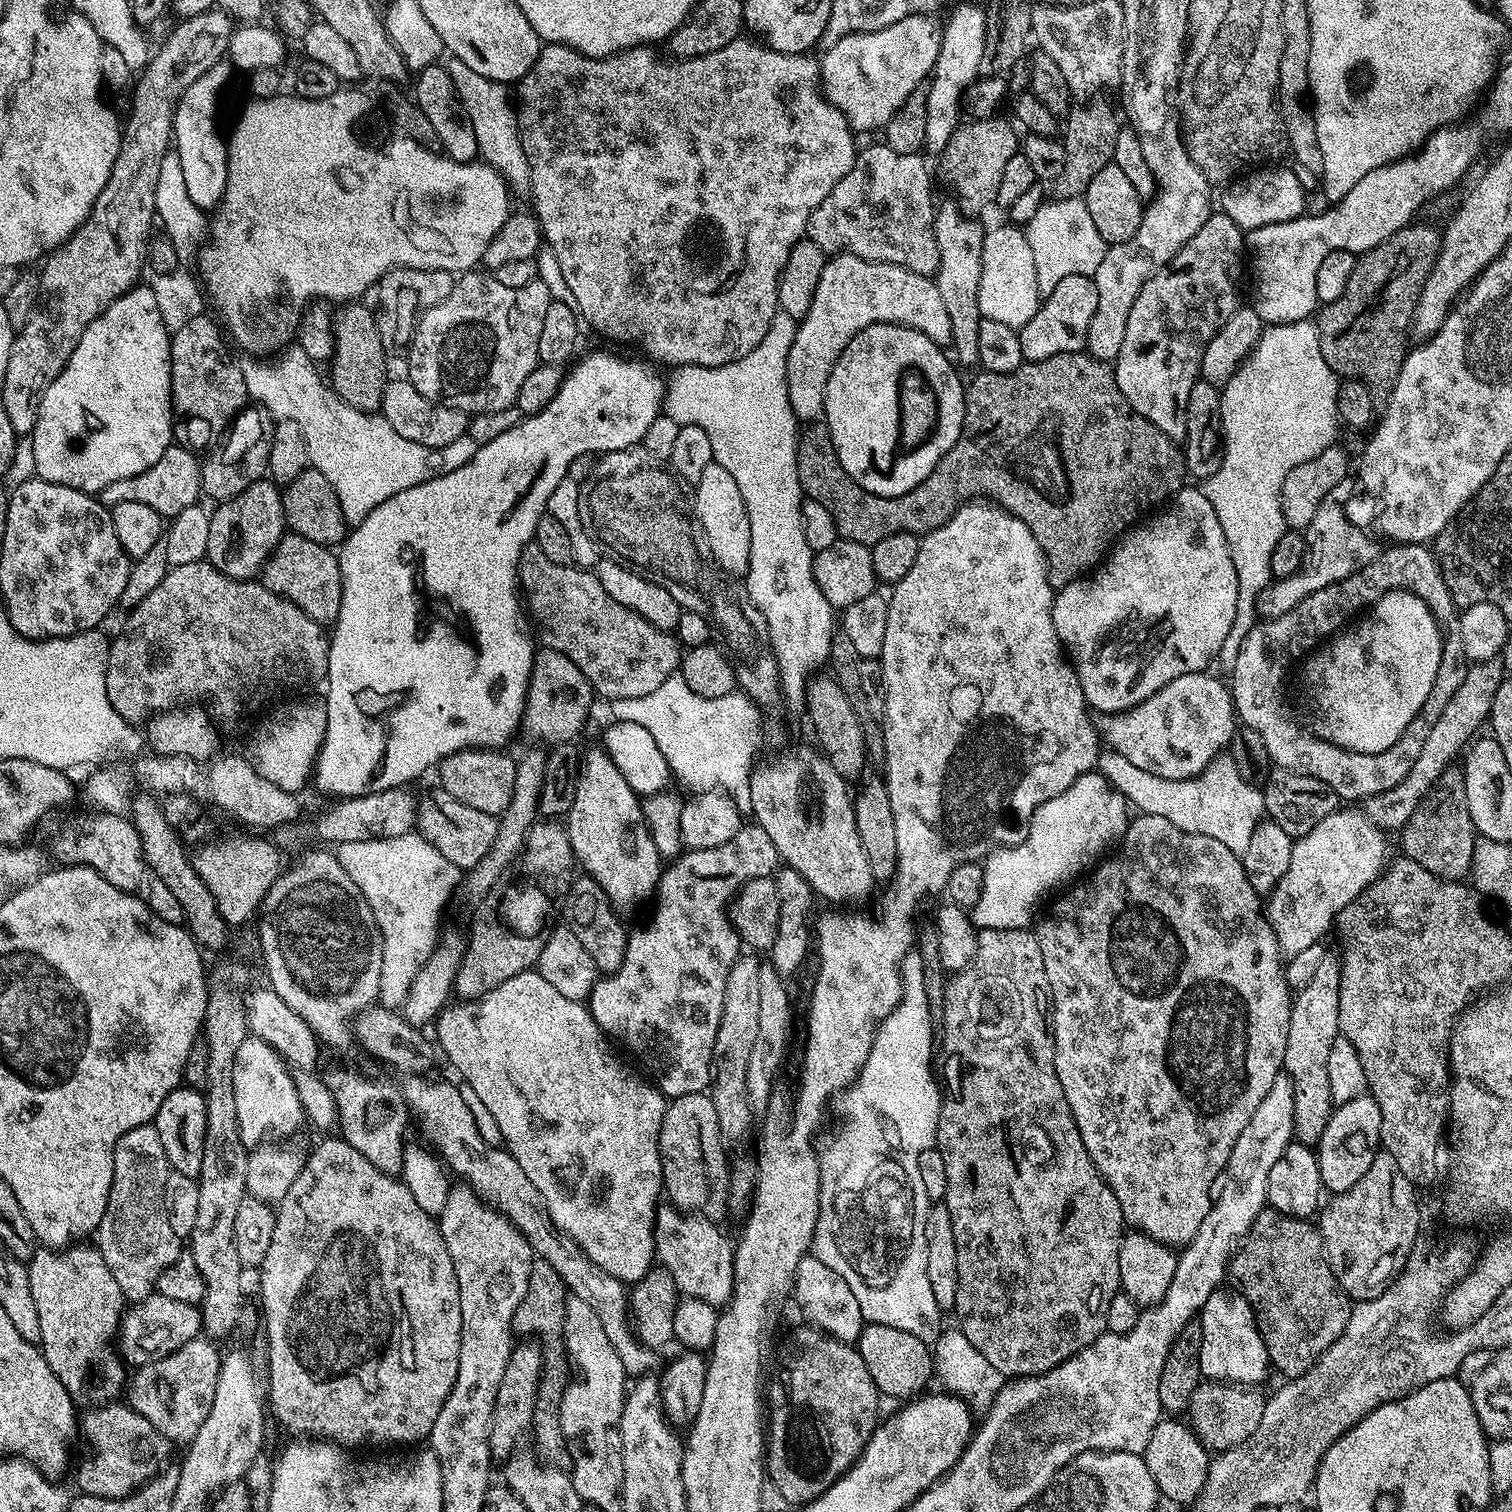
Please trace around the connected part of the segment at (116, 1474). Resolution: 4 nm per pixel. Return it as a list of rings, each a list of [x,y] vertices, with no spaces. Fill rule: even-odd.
[[[108,1402],[105,1408],[92,1408],[82,1416],[82,1436],[92,1443],[96,1451],[96,1461],[84,1464],[76,1472],[76,1484],[81,1493],[86,1496],[127,1496],[133,1490],[147,1484],[153,1476],[159,1476],[162,1469],[169,1463],[172,1456],[173,1441],[161,1434],[154,1425],[146,1422],[142,1414],[135,1412],[127,1403]]]

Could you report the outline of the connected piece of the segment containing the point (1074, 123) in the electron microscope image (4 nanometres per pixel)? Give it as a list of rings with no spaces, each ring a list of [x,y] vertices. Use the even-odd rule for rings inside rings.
[[[1092,100],[1089,104],[1073,107],[1062,124],[1062,143],[1066,150],[1066,166],[1054,181],[1055,195],[1062,200],[1083,197],[1086,186],[1097,176],[1102,166],[1112,163],[1114,142],[1118,138],[1121,121],[1116,121],[1116,112],[1104,100]]]

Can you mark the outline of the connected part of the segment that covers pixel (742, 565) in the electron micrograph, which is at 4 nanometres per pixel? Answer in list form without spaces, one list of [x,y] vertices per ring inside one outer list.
[[[715,462],[706,466],[702,478],[694,485],[694,516],[716,567],[727,575],[743,577],[750,566],[750,518],[746,514],[746,502],[742,502],[742,493],[738,491],[738,482],[734,482],[730,470],[722,470]]]

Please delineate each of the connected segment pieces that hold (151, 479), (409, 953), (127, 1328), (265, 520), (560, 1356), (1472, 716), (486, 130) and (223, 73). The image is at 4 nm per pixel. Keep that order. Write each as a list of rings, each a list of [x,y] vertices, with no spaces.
[[[173,446],[154,462],[142,474],[134,474],[130,478],[118,478],[118,482],[110,482],[98,493],[101,504],[106,505],[109,510],[118,506],[118,502],[143,502],[145,506],[150,506],[153,510],[158,510],[158,514],[165,518],[171,518],[182,514],[190,506],[198,503],[202,496],[200,487],[200,465],[201,457],[190,448]]]
[[[415,830],[398,837],[346,842],[335,849],[335,854],[346,874],[354,878],[354,886],[358,886],[366,902],[370,902],[370,910],[374,910],[380,936],[384,939],[379,1003],[399,1009],[420,967],[436,948],[440,919],[448,899],[457,895],[462,881],[461,869],[442,858],[432,843]]]
[[[153,1294],[125,1311],[120,1321],[118,1352],[125,1365],[153,1364],[156,1360],[174,1354],[186,1346],[186,1342],[197,1339],[201,1332],[202,1312],[197,1305]]]
[[[271,479],[255,480],[242,494],[221,500],[210,512],[210,542],[207,561],[235,580],[251,580],[261,575],[264,563],[286,534],[284,498]]]
[[[539,1258],[533,1259],[526,1294],[512,1319],[512,1331],[517,1337],[535,1338],[542,1345],[544,1371],[540,1374],[540,1389],[536,1399],[534,1436],[536,1432],[537,1449],[535,1448],[535,1451],[541,1457],[544,1455],[543,1459],[548,1462],[558,1462],[554,1460],[563,1458],[564,1443],[566,1443],[564,1429],[560,1426],[560,1399],[564,1396],[564,1390],[570,1383],[569,1365],[566,1363],[562,1339],[564,1335],[564,1302],[569,1295],[558,1270],[554,1270],[554,1266],[550,1266],[550,1262]]]
[[[1499,657],[1477,661],[1469,665],[1462,685],[1458,686],[1454,692],[1454,697],[1450,698],[1450,702],[1442,710],[1438,722],[1431,727],[1425,745],[1419,751],[1418,758],[1415,759],[1415,764],[1406,774],[1406,778],[1398,786],[1391,787],[1390,790],[1386,790],[1382,794],[1369,796],[1364,802],[1365,815],[1368,815],[1379,828],[1386,832],[1391,832],[1391,830],[1396,832],[1403,829],[1405,822],[1409,820],[1417,808],[1418,802],[1436,784],[1438,777],[1451,767],[1455,761],[1452,759],[1455,757],[1457,759],[1461,755],[1465,746],[1477,735],[1476,730],[1483,722],[1485,725],[1489,719],[1493,706],[1493,694],[1497,692],[1505,674]]]
[[[455,58],[449,61],[446,67],[454,82],[456,99],[466,117],[468,127],[472,130],[472,138],[476,141],[476,150],[482,157],[483,163],[491,164],[500,171],[500,175],[504,177],[509,189],[515,195],[517,192],[524,198],[531,197],[530,162],[526,162],[526,150],[522,150],[522,138],[518,130],[518,118],[509,85],[500,84],[490,78],[482,78],[482,74],[470,70],[466,62]]]
[[[227,63],[210,66],[210,70],[206,70],[189,86],[186,94],[182,94],[176,103],[176,116],[172,120],[174,150],[178,154],[178,162],[182,162],[186,191],[202,210],[215,209],[226,190],[228,145],[225,133],[220,133],[220,124],[216,121],[216,107],[220,104],[220,91],[228,84],[228,72],[230,68]]]

